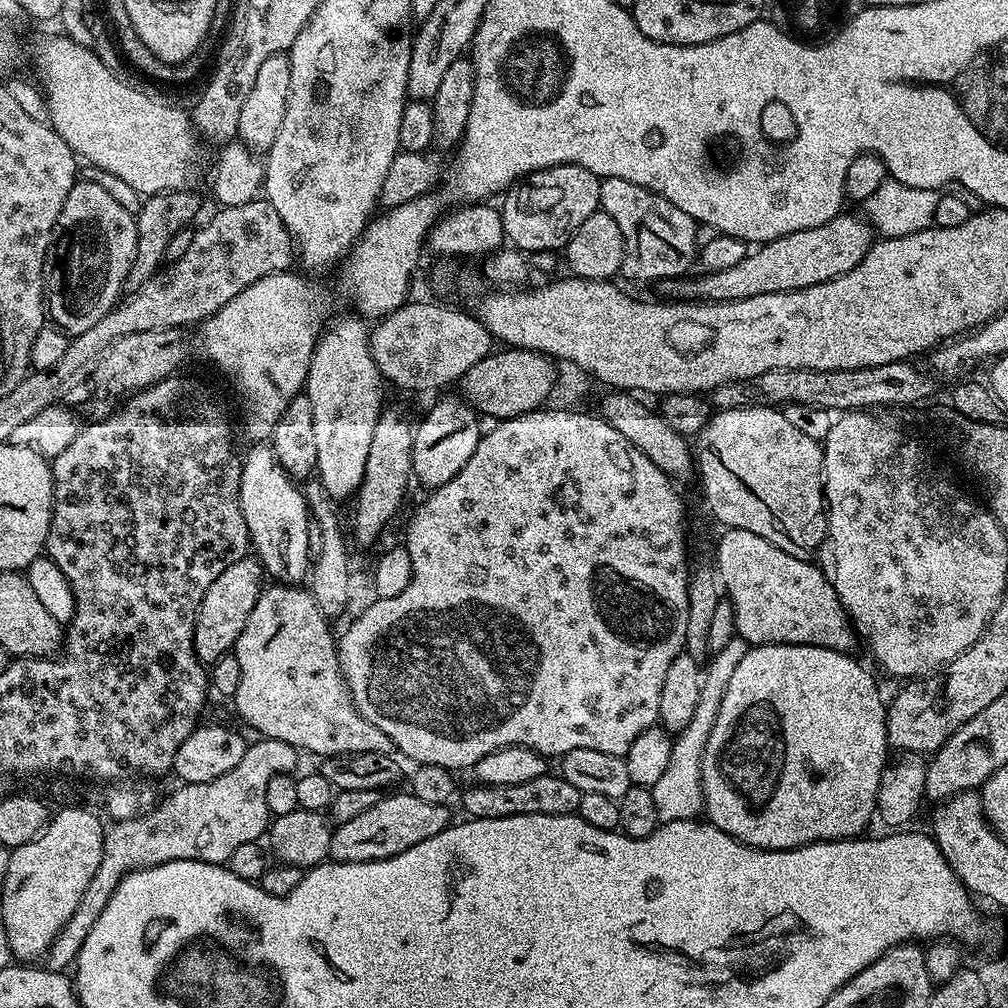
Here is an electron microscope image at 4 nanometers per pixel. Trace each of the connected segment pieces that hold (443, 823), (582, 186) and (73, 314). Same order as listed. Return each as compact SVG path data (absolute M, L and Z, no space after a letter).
M411 791L395 792L381 795L380 800L368 810L362 810L358 818L350 818L350 822L335 825L328 850L333 861L385 860L394 854L402 854L402 850L410 850L410 846L418 846L418 842L426 842L426 838L434 838L434 834L449 827L449 805L430 806L430 802L422 802L422 798L412 795Z
M556 164L552 168L529 172L523 180L517 180L503 193L504 204L499 205L500 221L507 243L525 254L555 253L556 248L567 249L574 230L578 230L578 226L582 226L582 222L586 222L586 218L590 218L590 214L600 208L600 182L601 177L577 164Z
M81 179L66 194L66 206L52 231L52 244L44 260L44 290L46 293L46 316L55 327L69 337L80 336L94 322L112 311L121 299L124 280L134 262L134 250L138 246L136 218L126 208L94 181Z

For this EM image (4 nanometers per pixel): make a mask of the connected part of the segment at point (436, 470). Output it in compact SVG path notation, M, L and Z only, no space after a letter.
M453 394L440 400L415 425L412 434L412 475L417 481L425 484L425 489L441 488L466 462L470 462L470 454L478 446L479 415L470 407L467 400Z

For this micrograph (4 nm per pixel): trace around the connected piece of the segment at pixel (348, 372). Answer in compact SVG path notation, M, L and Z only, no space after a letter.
M351 315L338 317L336 324L329 323L321 332L316 341L316 352L310 362L306 385L306 395L313 404L315 440L318 445L315 471L326 486L326 494L330 494L337 502L343 502L347 496L355 497L360 491L360 483L366 470L366 457L370 455L370 442L374 439L374 426L385 403L384 392L380 389L382 377L372 357L369 325L364 325L367 323L359 315Z

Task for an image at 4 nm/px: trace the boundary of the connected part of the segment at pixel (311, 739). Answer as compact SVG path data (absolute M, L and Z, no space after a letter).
M279 582L273 585L273 588L272 585L265 587L260 593L234 649L242 670L242 682L238 682L234 697L237 714L261 737L293 744L298 750L304 751L305 748L319 758L391 753L394 748L392 739L354 706L344 676L340 673L337 637L334 632L332 636L328 629L329 617L322 614L311 591L304 586Z

